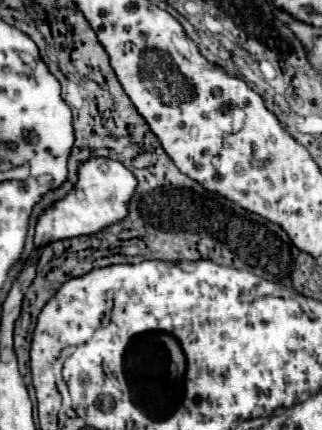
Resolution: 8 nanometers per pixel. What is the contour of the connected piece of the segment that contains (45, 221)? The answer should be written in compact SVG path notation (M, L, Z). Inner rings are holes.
M112 158L84 160L78 166L78 182L74 184L74 188L62 200L56 200L50 208L40 212L34 234L36 248L40 250L54 240L96 234L100 232L100 228L106 228L108 224L122 220L128 214L126 204L132 198L134 190L136 190L136 178L118 160Z

